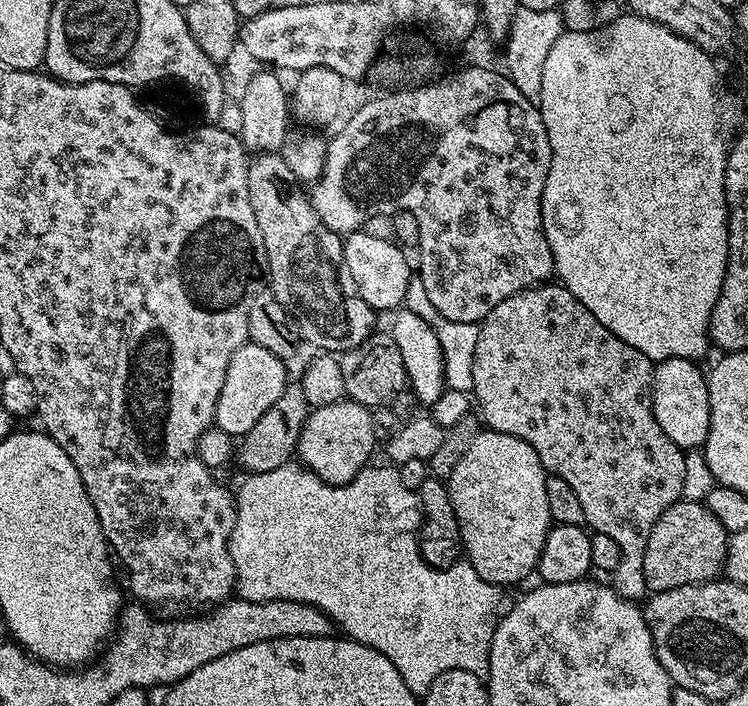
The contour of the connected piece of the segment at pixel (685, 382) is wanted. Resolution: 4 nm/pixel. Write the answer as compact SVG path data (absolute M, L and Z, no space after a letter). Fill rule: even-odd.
M670 358L669 360L661 360L653 367L652 370L652 409L654 410L654 418L658 418L658 426L662 426L662 430L666 433L666 438L670 438L670 442L674 442L678 447L685 450L700 450L703 449L706 438L710 434L710 394L708 393L708 377L702 371L701 365L694 360L686 358Z

